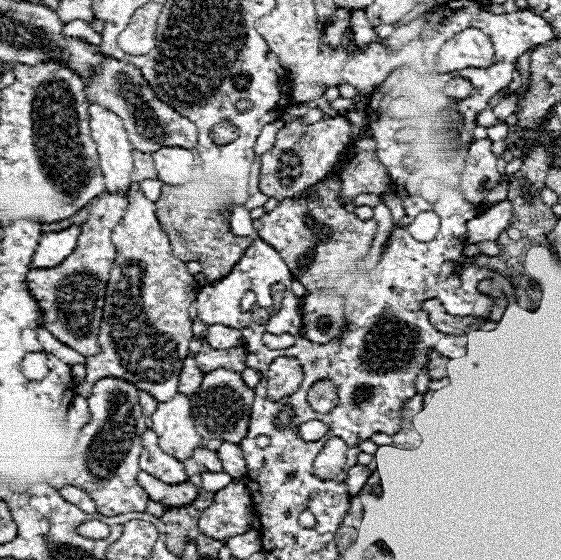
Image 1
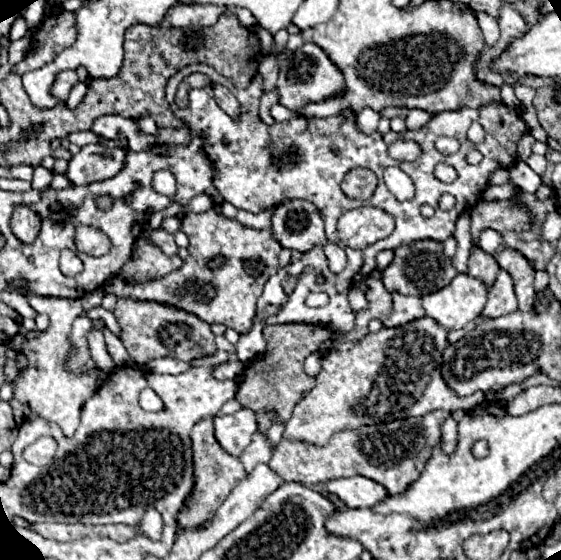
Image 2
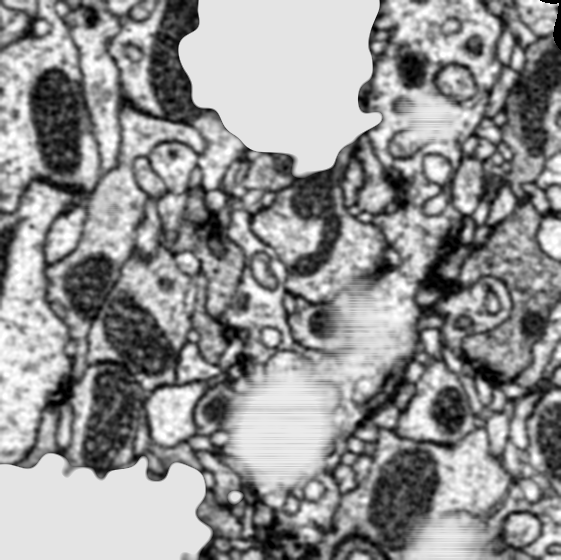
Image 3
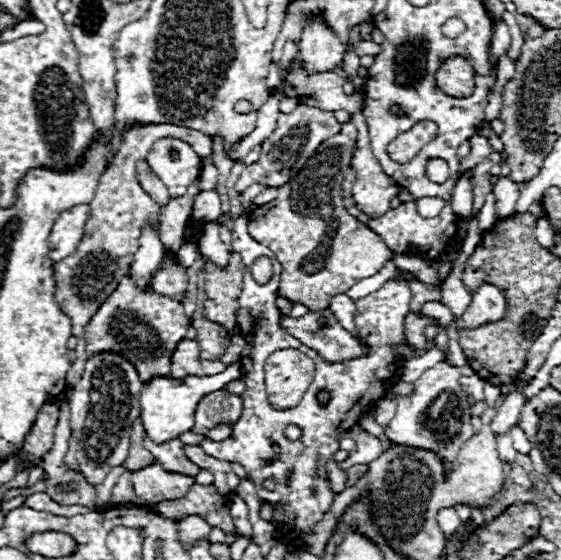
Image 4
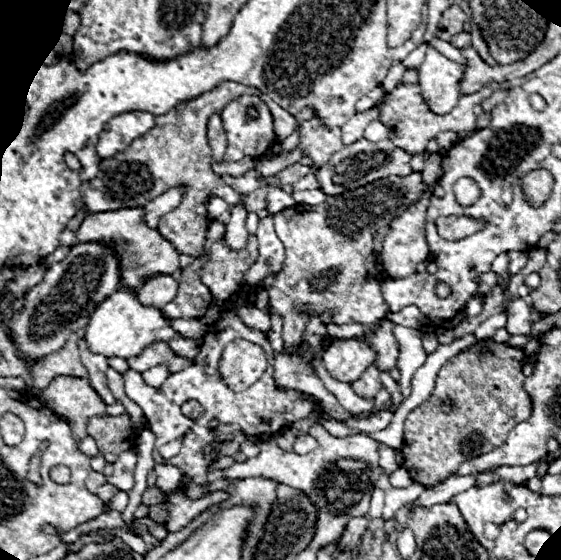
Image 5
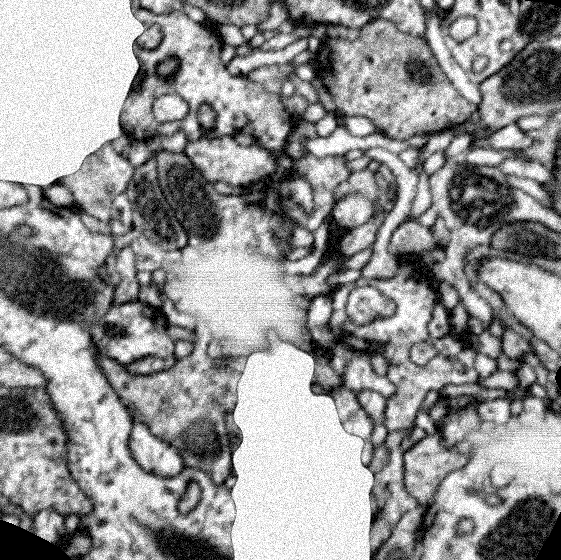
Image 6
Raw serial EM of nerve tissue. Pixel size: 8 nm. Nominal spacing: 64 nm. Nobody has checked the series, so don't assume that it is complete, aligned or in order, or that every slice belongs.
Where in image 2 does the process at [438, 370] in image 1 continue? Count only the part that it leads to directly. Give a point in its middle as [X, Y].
[270, 97]

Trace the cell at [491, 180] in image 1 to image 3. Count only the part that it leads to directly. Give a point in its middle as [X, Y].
[469, 186]

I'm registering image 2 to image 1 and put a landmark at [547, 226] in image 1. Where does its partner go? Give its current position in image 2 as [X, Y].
[100, 77]

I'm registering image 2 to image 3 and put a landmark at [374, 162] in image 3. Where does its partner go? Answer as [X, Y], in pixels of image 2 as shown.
[131, 259]

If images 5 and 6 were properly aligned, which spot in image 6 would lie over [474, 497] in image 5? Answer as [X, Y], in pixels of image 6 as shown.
[471, 60]

